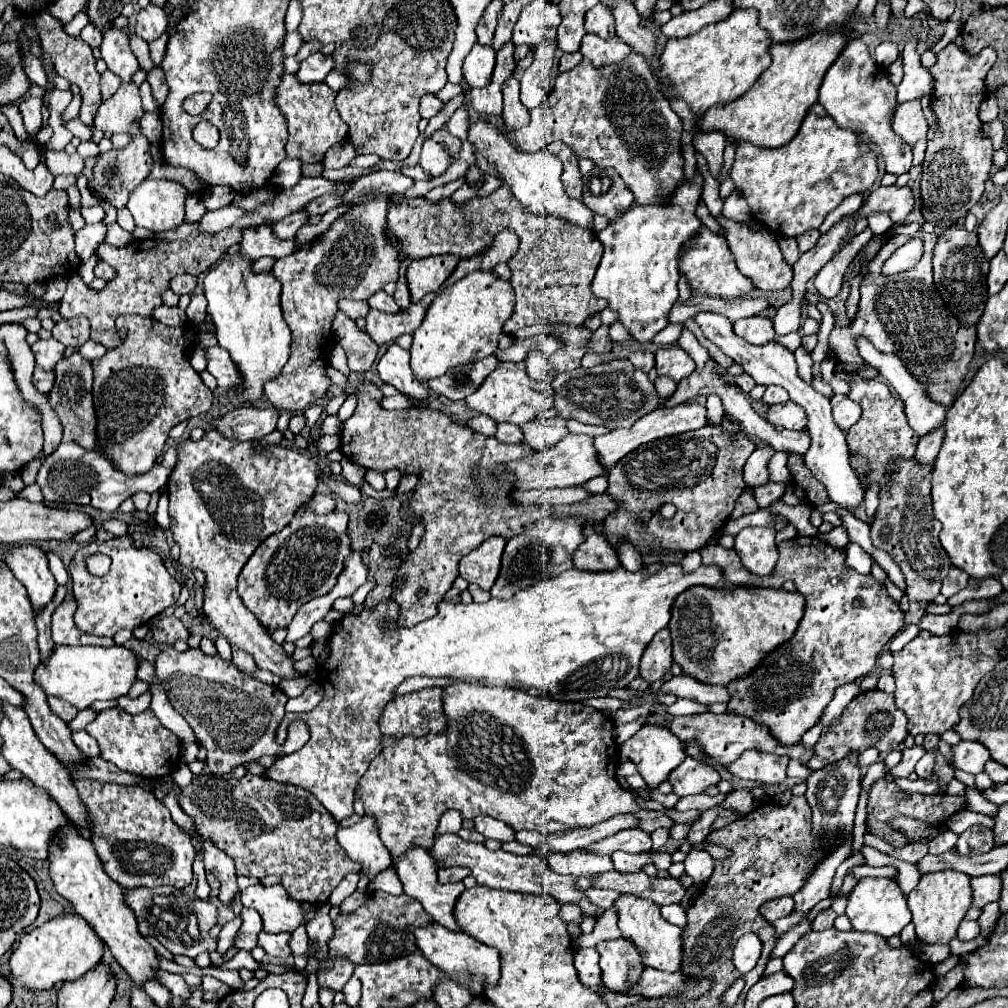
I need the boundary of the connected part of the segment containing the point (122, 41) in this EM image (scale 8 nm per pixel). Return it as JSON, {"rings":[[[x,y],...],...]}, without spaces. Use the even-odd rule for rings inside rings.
{"rings":[[[110,28],[108,32],[104,32],[104,40],[100,48],[102,48],[102,58],[108,70],[118,74],[122,82],[132,82],[132,76],[136,74],[140,66],[138,66],[136,56],[130,50],[128,32]]]}

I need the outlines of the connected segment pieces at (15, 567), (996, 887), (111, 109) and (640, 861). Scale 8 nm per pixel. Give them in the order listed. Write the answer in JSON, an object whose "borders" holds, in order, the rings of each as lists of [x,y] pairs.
{"borders":[[[[22,544],[4,552],[6,566],[26,586],[34,610],[38,612],[56,592],[56,580],[48,570],[46,554],[38,546]]],[[[980,876],[972,878],[972,890],[974,890],[974,908],[984,908],[988,902],[996,902],[1000,898],[1002,880],[998,876]]],[[[122,84],[110,100],[100,104],[98,114],[94,118],[94,126],[108,134],[114,132],[136,134],[142,116],[144,110],[142,110],[138,88],[134,84]]],[[[614,852],[612,862],[614,862],[614,870],[618,870],[618,872],[638,872],[646,864],[652,864],[652,856],[650,856],[650,852],[640,852],[640,854]]]]}

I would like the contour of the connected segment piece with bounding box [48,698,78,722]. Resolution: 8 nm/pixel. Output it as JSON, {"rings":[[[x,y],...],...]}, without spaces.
{"rings":[[[48,698],[48,704],[50,704],[52,712],[56,716],[60,716],[64,722],[70,722],[78,714],[78,710],[74,710],[74,706],[70,706],[68,702],[62,702],[60,698]]]}

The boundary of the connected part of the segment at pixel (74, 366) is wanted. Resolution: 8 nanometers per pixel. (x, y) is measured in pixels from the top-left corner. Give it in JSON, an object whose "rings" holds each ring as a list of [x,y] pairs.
{"rings":[[[74,352],[70,358],[60,360],[56,364],[56,382],[48,402],[54,408],[64,428],[62,442],[72,440],[86,450],[94,450],[96,448],[96,434],[94,434],[96,414],[94,414],[94,402],[92,402],[92,364],[86,358],[82,358],[80,352]]]}

